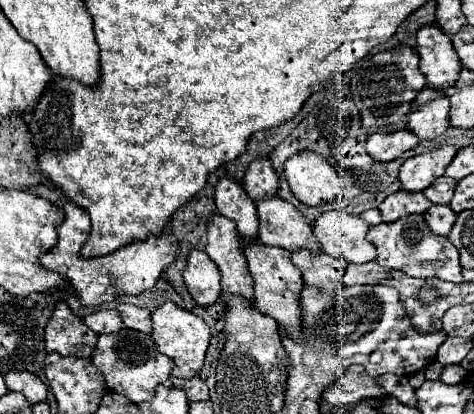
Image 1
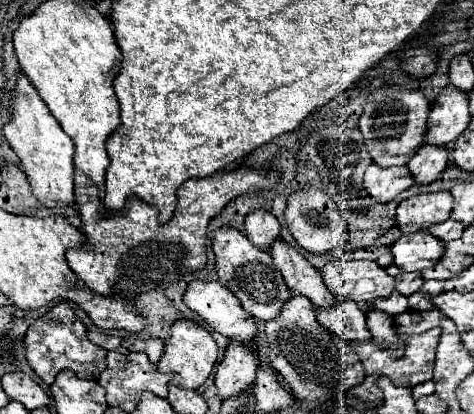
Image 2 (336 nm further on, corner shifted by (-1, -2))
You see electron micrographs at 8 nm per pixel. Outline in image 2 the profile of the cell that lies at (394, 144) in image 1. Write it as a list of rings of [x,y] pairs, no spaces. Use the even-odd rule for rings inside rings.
[[[369,165],[365,171],[365,183],[367,195],[373,197],[377,203],[389,203],[393,201],[401,191],[409,189],[413,185],[413,177],[409,175],[409,169],[403,167],[389,167],[383,169],[379,165]]]

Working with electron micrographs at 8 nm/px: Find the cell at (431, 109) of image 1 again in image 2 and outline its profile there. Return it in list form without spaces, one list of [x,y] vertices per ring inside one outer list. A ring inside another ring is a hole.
[[[421,145],[419,151],[407,163],[407,167],[417,185],[429,185],[429,183],[437,181],[439,175],[447,169],[447,161],[449,159],[447,159],[445,147]]]

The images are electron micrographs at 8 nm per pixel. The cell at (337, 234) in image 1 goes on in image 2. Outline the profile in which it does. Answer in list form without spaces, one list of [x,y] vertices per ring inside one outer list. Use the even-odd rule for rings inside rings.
[[[335,259],[323,267],[323,281],[337,301],[355,301],[363,313],[375,299],[387,299],[395,291],[395,279],[371,261]]]

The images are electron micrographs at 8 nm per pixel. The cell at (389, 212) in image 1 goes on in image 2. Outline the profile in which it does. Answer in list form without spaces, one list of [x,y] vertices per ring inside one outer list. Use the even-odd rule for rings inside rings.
[[[427,231],[403,235],[391,247],[395,265],[407,273],[433,267],[433,263],[437,263],[437,259],[441,259],[441,251],[445,251],[445,243],[441,243],[441,239],[435,239]]]

